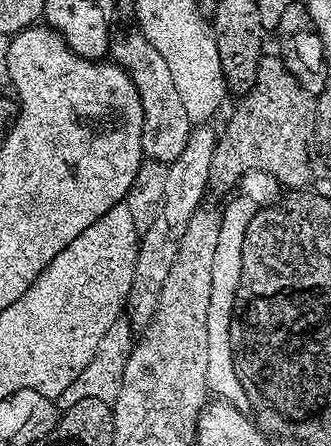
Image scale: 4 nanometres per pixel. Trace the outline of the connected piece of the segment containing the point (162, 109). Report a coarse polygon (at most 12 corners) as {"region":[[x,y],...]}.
{"region":[[139,30],[111,56],[143,102],[144,155],[168,166],[191,125],[163,54]]}

